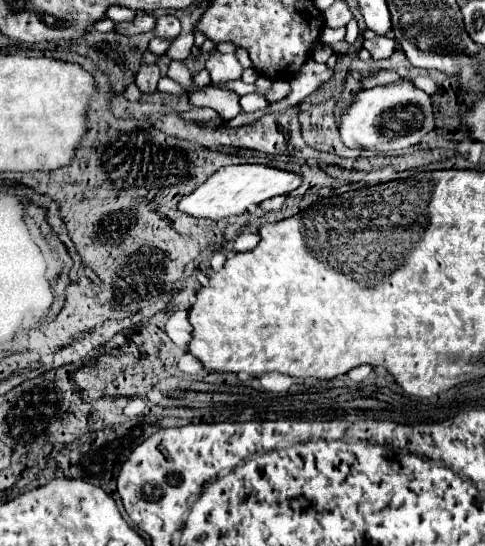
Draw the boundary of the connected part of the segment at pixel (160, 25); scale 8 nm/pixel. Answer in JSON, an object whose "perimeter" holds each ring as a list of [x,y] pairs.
{"perimeter":[[[160,16],[156,20],[154,34],[162,40],[174,40],[180,34],[180,20],[174,16]]]}

